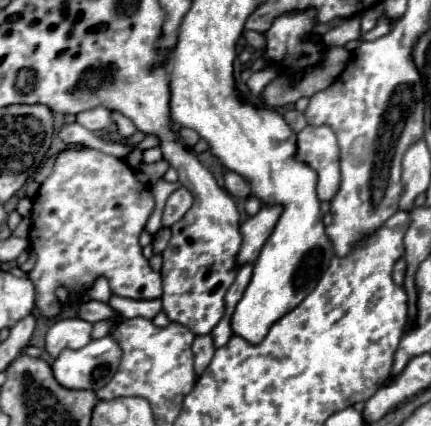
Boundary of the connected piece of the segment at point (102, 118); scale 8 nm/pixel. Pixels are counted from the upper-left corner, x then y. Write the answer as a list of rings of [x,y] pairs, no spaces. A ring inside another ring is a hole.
[[[96,106],[96,108],[84,110],[84,112],[80,112],[76,118],[78,118],[78,122],[80,122],[84,128],[94,130],[94,132],[102,132],[102,130],[106,130],[106,128],[112,124],[110,110],[104,108],[104,106]]]

